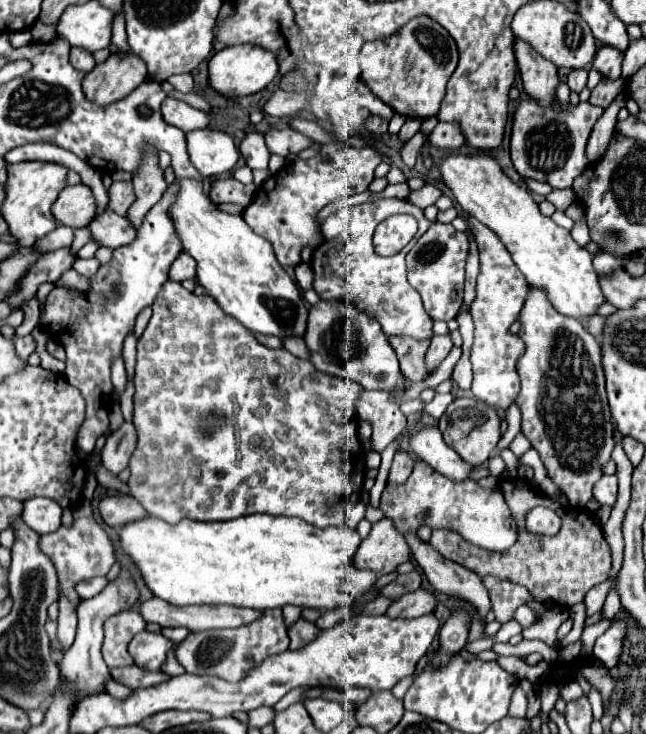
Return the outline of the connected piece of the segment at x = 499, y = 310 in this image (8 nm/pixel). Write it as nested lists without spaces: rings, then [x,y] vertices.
[[[471,215],[469,225],[473,229],[473,237],[477,241],[481,259],[481,273],[477,277],[477,299],[469,309],[475,321],[475,343],[471,349],[471,363],[473,363],[471,393],[493,407],[507,409],[515,401],[519,391],[519,375],[515,363],[525,351],[523,341],[517,335],[511,335],[509,327],[513,321],[517,321],[527,295],[525,291],[529,289],[525,277],[521,275],[521,271],[517,271],[517,265],[513,263],[501,239],[489,227],[483,227],[483,223],[471,219]]]

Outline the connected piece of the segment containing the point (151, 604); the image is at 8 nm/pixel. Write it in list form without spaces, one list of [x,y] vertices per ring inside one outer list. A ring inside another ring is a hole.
[[[157,597],[141,603],[141,615],[145,621],[159,623],[161,627],[185,627],[189,631],[207,631],[223,627],[241,627],[257,621],[263,613],[233,607],[233,605],[189,605],[173,607]]]

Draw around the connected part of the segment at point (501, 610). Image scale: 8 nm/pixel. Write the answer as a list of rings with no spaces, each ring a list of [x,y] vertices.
[[[483,577],[483,585],[489,591],[491,607],[493,607],[495,615],[497,615],[499,623],[507,623],[511,619],[513,611],[519,605],[535,601],[533,595],[529,593],[529,589],[521,587],[519,583],[511,583],[511,581],[497,579],[497,577]]]

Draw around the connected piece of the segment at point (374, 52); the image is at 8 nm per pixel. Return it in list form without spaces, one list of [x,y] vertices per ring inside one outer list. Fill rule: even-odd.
[[[427,15],[413,17],[405,27],[401,27],[401,31],[385,39],[365,43],[359,53],[361,77],[367,87],[395,113],[419,119],[439,113],[447,81],[453,75],[457,61],[459,55],[453,37]]]

